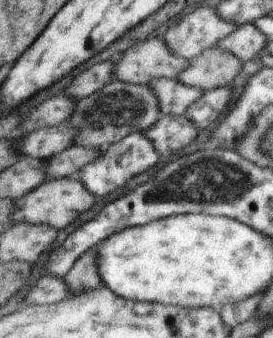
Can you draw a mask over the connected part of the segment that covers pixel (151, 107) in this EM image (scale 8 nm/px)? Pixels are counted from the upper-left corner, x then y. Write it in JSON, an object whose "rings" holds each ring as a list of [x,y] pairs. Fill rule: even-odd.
{"rings":[[[114,78],[98,92],[75,100],[75,109],[69,119],[77,126],[77,136],[73,144],[88,148],[98,147],[105,151],[111,144],[129,134],[145,133],[157,124],[160,116],[162,116],[160,103],[150,84],[125,83]]]}

